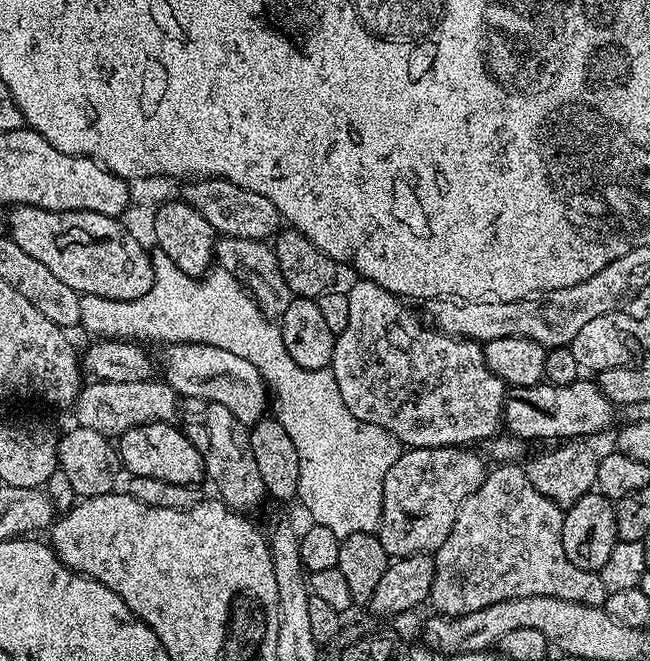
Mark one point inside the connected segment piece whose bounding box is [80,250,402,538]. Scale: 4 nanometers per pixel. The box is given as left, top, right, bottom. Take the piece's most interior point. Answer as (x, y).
(342, 462)

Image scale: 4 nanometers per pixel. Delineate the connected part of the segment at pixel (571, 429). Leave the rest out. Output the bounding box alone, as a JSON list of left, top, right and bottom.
[502,378,614,442]

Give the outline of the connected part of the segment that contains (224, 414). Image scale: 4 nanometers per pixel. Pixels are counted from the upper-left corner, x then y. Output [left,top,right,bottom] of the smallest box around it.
[178,396,266,514]

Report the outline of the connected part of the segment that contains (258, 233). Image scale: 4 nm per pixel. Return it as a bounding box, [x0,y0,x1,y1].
[182,178,282,241]

